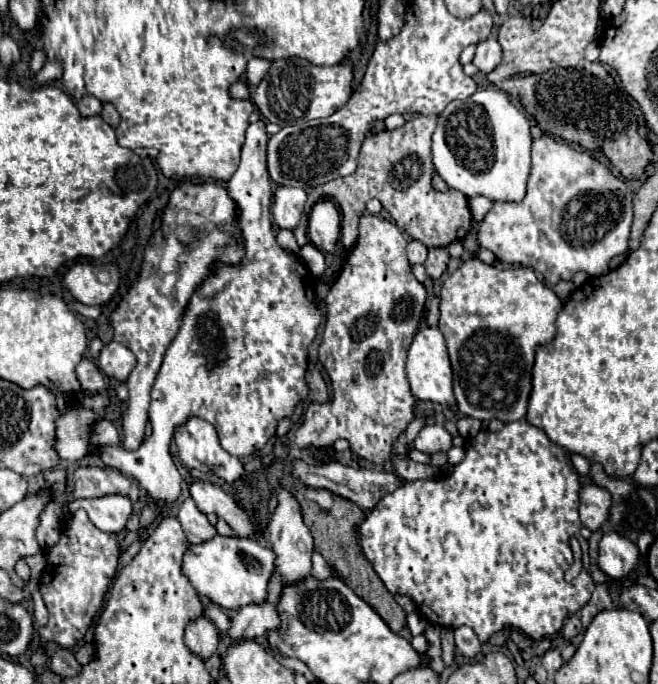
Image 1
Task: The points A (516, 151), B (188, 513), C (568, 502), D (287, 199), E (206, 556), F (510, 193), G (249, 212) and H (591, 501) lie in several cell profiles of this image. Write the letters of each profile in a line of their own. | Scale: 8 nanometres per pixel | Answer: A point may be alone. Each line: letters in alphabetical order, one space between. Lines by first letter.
A F
B
C
D
E
G
H

